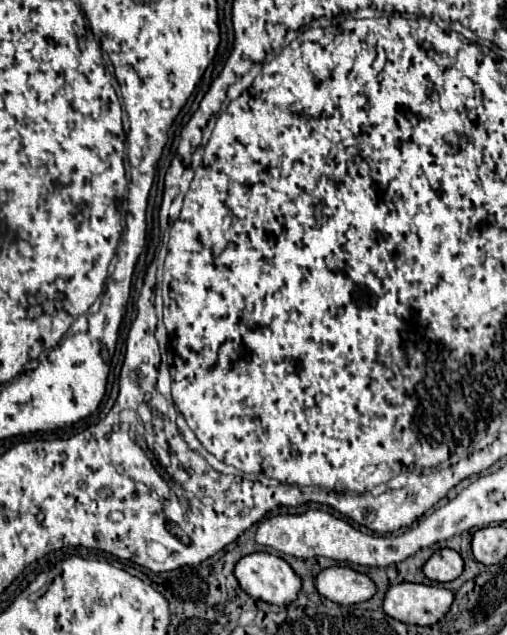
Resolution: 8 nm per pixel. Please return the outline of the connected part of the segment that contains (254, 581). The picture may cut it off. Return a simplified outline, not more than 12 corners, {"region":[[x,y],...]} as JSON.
{"region":[[272,553],[244,555],[234,575],[248,595],[290,603],[300,577]]}

